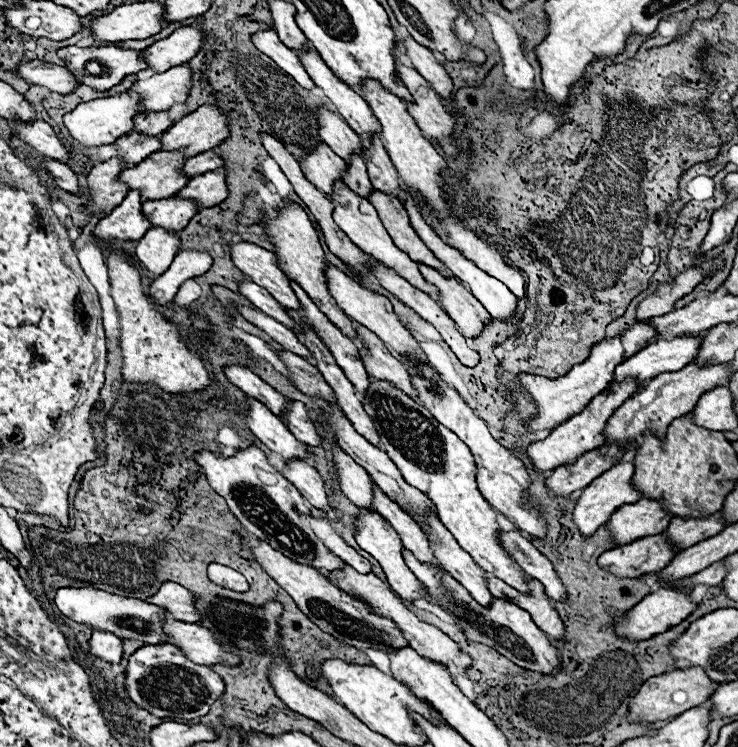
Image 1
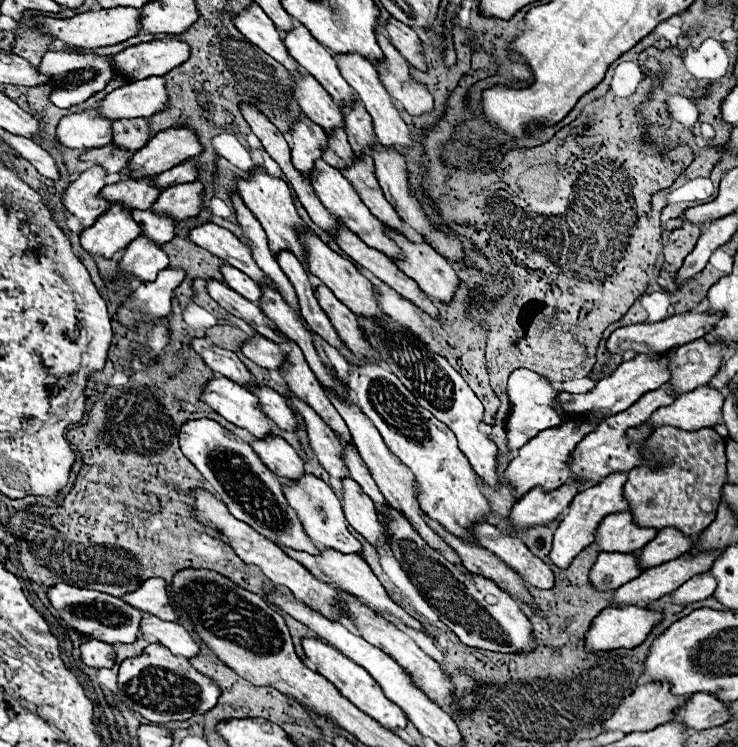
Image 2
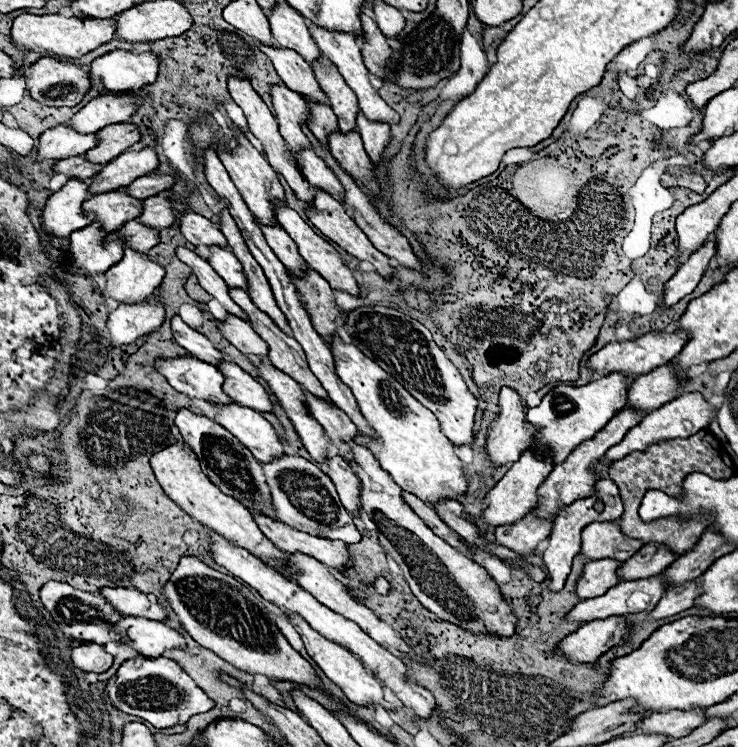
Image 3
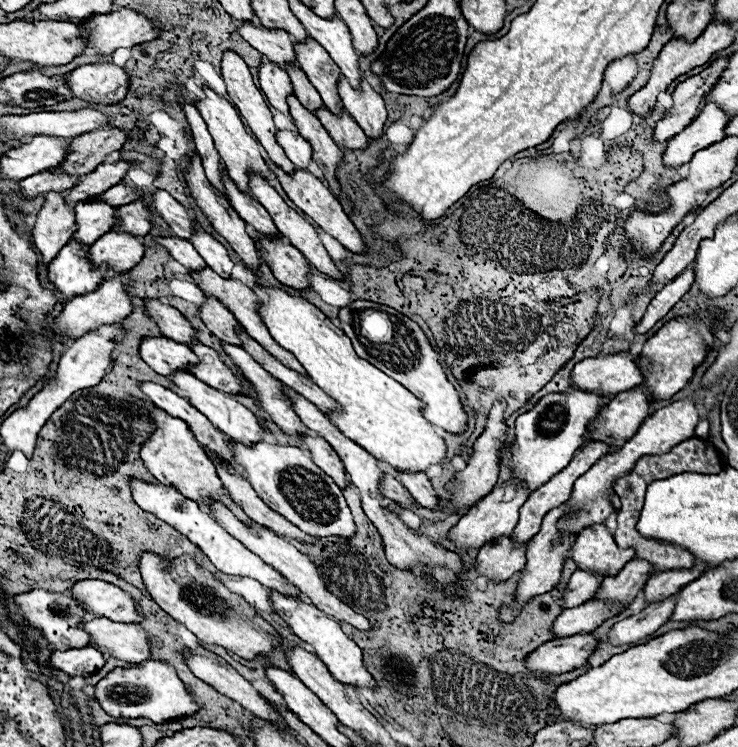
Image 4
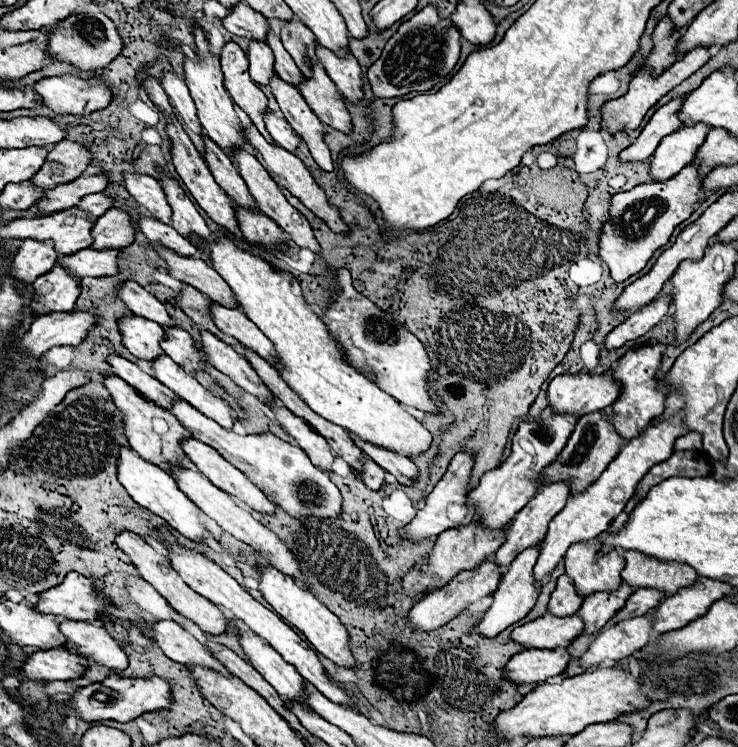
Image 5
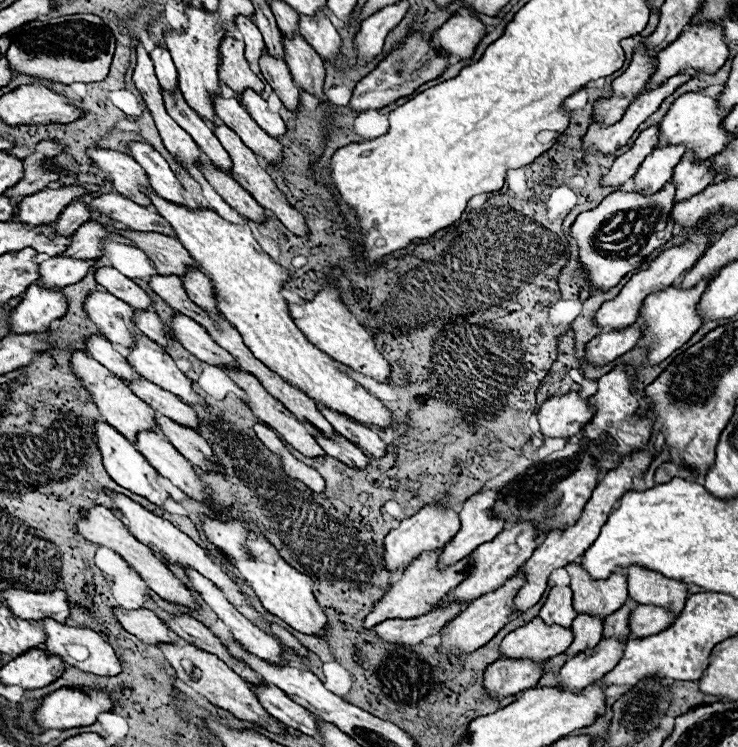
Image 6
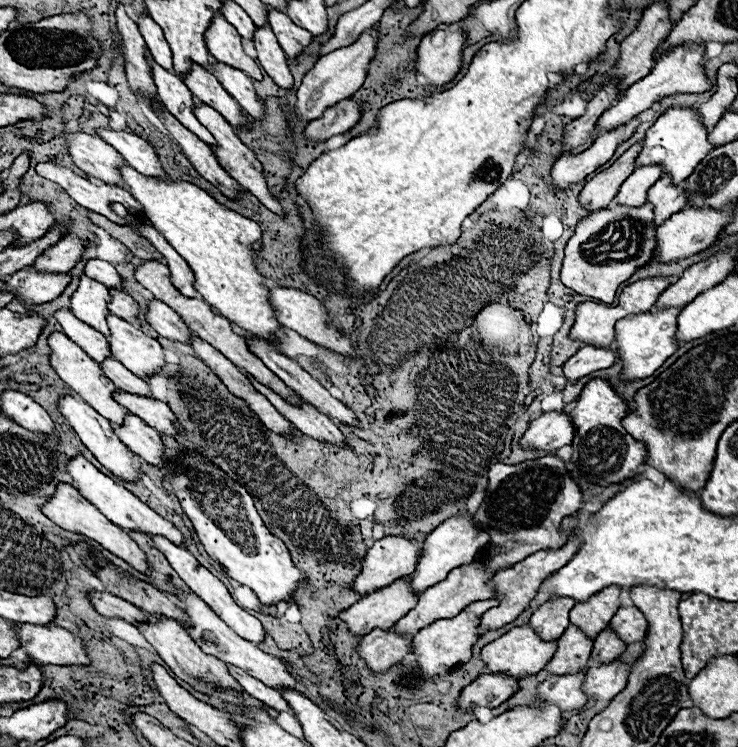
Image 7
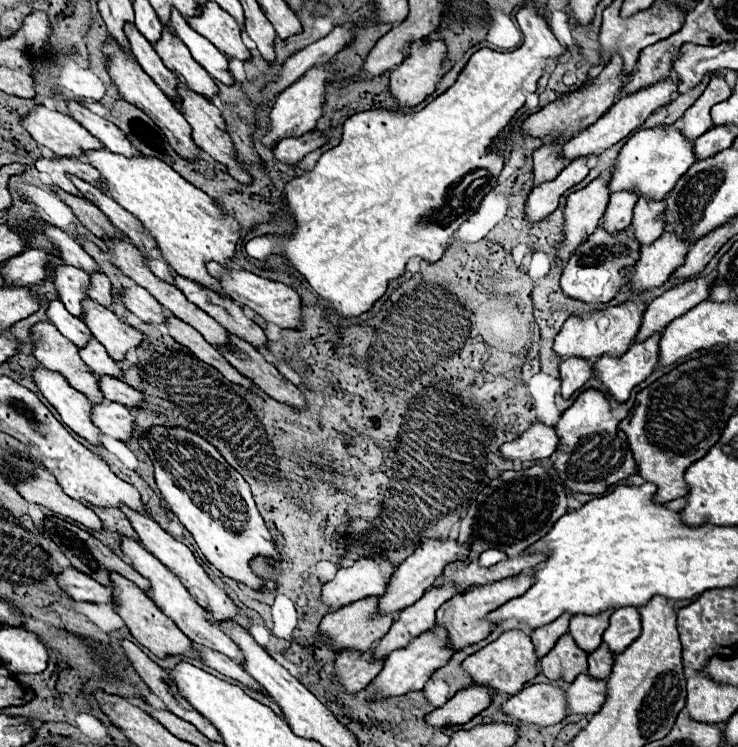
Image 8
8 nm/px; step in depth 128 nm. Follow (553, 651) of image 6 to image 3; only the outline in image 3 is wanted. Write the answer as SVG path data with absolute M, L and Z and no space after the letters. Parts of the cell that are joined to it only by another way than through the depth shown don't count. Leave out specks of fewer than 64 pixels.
M662 574L644 580L620 582L618 586L612 586L606 594L576 604L566 614L566 620L588 624L592 620L604 620L608 616L624 616L632 612L652 610L664 592L666 588L662 582Z

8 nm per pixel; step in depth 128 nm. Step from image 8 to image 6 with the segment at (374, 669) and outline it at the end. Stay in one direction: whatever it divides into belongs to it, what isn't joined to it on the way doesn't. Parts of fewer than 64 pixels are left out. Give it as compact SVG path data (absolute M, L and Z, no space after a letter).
M464 604L446 606L442 610L432 610L424 616L410 620L386 620L374 626L374 632L382 642L390 644L420 644L426 638L438 634L454 614L462 612Z

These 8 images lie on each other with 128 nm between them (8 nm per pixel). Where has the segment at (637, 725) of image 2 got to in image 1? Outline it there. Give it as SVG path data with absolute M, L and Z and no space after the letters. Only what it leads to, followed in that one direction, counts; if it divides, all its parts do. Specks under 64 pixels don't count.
M684 668L684 670L672 670L668 674L660 674L642 684L640 692L630 700L630 710L628 710L626 718L628 718L628 722L636 722L636 724L674 718L694 706L700 706L706 698L710 698L710 694L716 688L718 688L718 684L712 684L710 680L706 680L706 674L702 674L702 670Z

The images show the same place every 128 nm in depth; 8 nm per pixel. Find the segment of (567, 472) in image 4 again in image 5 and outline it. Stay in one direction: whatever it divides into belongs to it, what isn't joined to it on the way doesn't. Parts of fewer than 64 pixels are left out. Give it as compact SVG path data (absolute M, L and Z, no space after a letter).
M558 482L554 486L544 486L516 516L514 520L510 522L510 528L506 532L506 538L502 542L502 546L496 550L494 554L494 564L502 568L508 568L512 564L512 560L524 552L526 548L532 548L536 546L540 540L544 540L546 536L546 530L548 530L548 522L554 518L554 514L558 514L558 510L562 510L566 506L566 500L568 500L568 486L564 482Z

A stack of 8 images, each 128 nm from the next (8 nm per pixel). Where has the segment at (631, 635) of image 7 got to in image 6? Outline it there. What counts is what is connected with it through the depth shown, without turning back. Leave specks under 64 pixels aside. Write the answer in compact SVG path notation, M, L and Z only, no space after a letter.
M640 604L630 612L630 632L640 638L646 638L666 630L672 620L674 620L674 614L670 614L668 610Z

